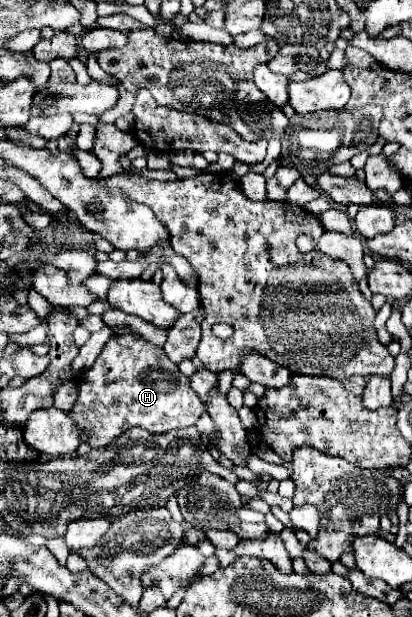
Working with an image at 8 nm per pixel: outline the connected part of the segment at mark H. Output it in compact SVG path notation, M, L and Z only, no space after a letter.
M112 335L96 363L80 375L78 399L68 417L82 431L82 441L90 447L104 447L132 425L164 433L194 425L202 413L204 405L192 391L190 379L178 371L164 349L152 347L134 335Z

